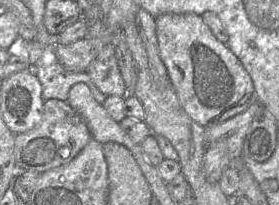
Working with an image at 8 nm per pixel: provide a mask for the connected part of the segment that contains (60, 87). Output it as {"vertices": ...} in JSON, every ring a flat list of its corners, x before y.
{"vertices":[[45,47,39,60,38,66,33,66,32,70,37,76,42,87,42,98,68,100,69,91,76,83,86,84,95,100,102,104,104,95,91,81,86,72,71,72,64,69,59,63,52,47]]}

